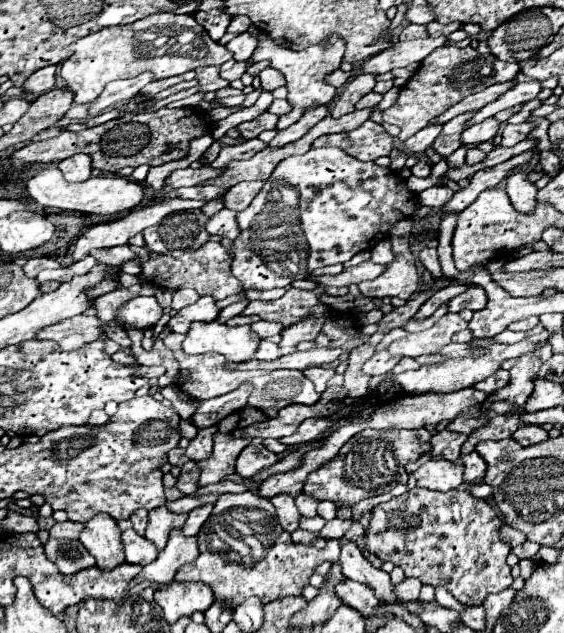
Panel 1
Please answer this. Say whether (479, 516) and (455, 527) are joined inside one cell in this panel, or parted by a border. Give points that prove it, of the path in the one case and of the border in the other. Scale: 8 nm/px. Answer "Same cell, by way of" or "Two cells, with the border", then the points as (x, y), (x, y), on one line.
Same cell, by way of (475, 515)

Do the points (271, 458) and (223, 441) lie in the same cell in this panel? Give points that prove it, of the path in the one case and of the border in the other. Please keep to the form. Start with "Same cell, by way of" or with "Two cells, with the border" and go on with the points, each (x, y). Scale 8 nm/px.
Two cells, with the border (235, 472), (235, 464), (238, 455), (240, 455), (240, 453), (244, 450), (244, 447), (247, 447), (252, 441)

